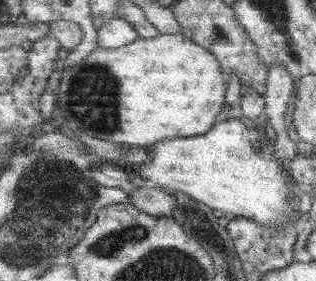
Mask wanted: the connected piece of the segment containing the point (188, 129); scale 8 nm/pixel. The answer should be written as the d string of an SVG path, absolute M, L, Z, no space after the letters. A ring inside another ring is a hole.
M161 33L152 39L140 38L133 44L121 48L99 46L89 58L72 66L62 75L57 105L73 129L117 144L137 144L137 146L150 147L165 138L206 135L220 122L219 115L227 104L229 74L224 71L222 62L211 50L181 33ZM117 110L121 112L121 126L115 126L119 124Z

